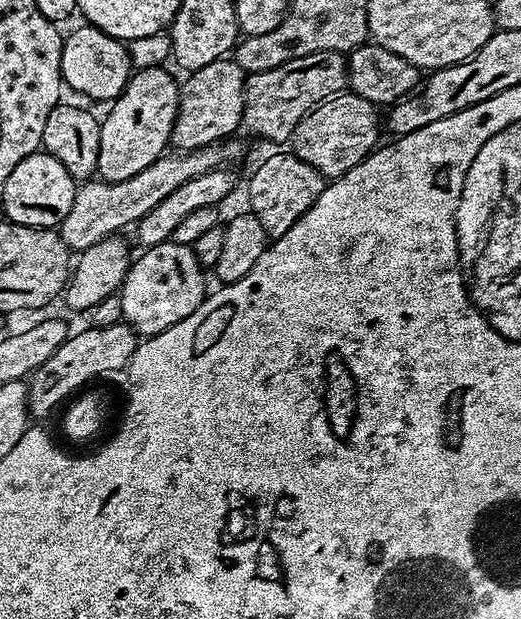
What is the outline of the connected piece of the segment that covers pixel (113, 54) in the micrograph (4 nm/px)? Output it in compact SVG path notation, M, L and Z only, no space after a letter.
M83 27L76 29L71 36L67 35L62 46L62 79L65 87L90 100L113 102L118 99L132 75L127 45L98 28Z

